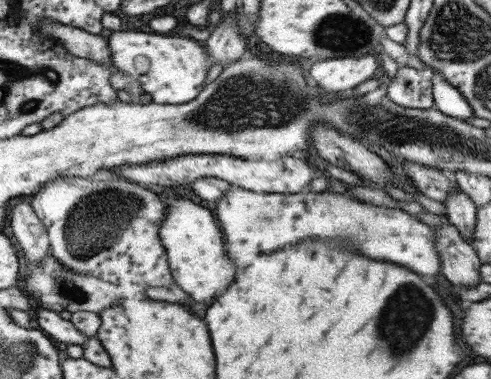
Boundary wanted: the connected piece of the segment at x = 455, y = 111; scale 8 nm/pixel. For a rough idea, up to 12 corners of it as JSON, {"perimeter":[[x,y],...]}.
{"perimeter":[[428,71],[437,110],[463,121],[475,117],[463,90]]}

